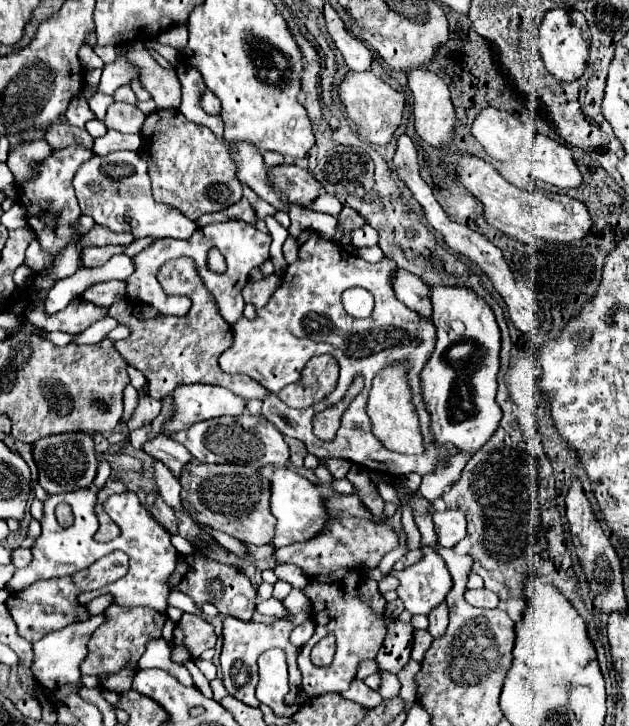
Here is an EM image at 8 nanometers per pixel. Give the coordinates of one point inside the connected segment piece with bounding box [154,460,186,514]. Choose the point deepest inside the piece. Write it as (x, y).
(168, 486)

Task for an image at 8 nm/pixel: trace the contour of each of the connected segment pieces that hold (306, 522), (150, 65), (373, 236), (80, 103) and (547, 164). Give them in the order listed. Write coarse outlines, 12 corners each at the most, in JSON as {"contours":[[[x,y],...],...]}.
{"contours":[[[274,468],[274,546],[304,542],[326,522],[322,494]],[[130,52],[158,108],[180,106],[180,82],[148,52]],[[370,224],[352,232],[354,248],[376,246],[378,232]],[[83,94],[71,100],[65,116],[84,128],[96,118]],[[536,136],[534,178],[578,188],[582,174],[566,144]]]}

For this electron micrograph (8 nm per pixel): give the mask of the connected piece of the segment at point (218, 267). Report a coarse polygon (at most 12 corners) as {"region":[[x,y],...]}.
{"region":[[216,248],[208,252],[208,266],[216,272],[226,268]]}

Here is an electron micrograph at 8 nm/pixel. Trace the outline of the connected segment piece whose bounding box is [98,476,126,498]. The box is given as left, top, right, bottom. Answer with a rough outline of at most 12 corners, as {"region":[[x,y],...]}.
{"region":[[108,478],[106,486],[98,490],[98,498],[106,498],[114,492],[124,492],[126,486]]}

